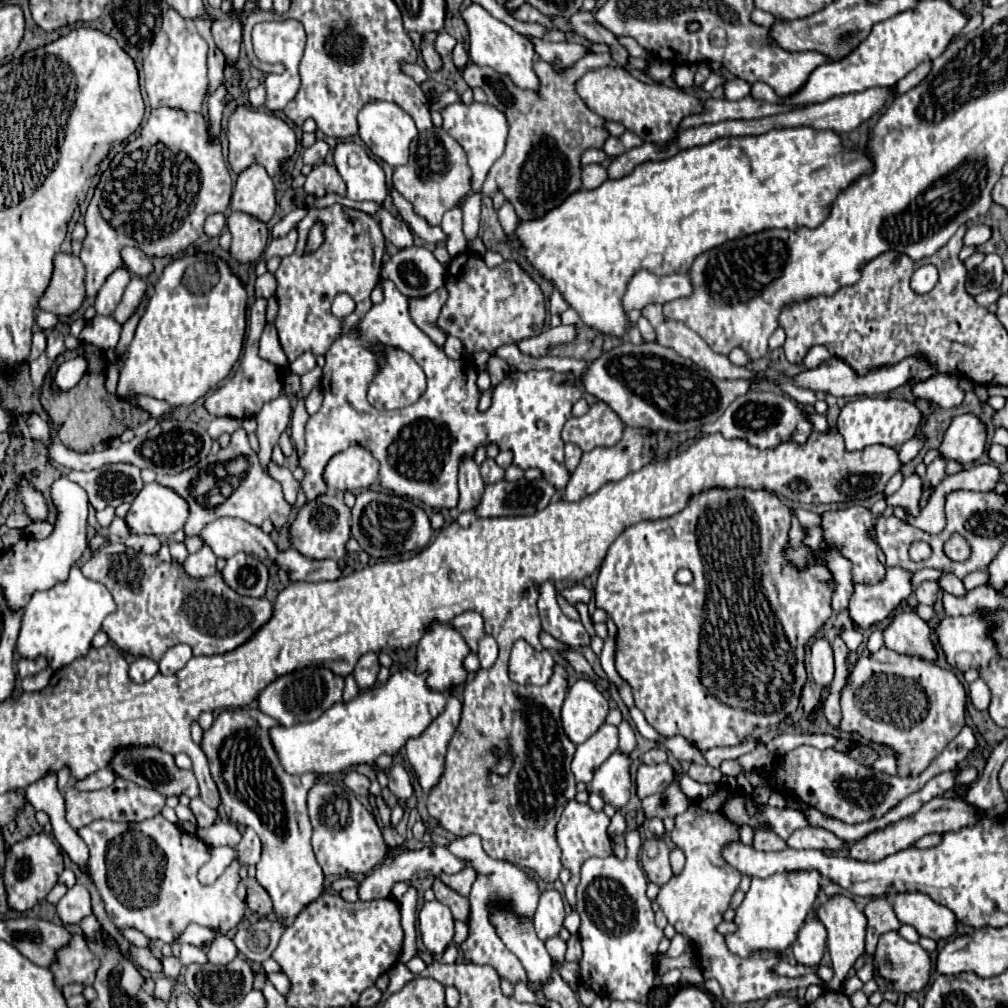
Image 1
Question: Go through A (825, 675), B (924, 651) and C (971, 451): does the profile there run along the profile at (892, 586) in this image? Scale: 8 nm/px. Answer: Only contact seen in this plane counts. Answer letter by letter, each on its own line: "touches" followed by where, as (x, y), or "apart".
A: apart
B: touches (892, 615)
C: apart

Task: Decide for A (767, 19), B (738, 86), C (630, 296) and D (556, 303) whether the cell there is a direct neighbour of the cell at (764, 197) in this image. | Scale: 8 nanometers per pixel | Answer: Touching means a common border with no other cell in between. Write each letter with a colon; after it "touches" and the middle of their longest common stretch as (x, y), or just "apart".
A: apart
B: apart
C: touches (652, 273)
D: touches (562, 297)

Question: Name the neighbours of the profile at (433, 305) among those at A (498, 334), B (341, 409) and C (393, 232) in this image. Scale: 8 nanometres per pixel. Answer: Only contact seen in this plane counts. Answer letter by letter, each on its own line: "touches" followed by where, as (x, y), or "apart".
A: touches (442, 307)
B: touches (420, 328)
C: apart

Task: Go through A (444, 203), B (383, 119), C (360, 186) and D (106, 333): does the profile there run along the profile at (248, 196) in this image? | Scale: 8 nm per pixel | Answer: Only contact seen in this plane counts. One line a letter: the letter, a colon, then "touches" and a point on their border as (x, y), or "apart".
A: apart
B: apart
C: apart
D: apart

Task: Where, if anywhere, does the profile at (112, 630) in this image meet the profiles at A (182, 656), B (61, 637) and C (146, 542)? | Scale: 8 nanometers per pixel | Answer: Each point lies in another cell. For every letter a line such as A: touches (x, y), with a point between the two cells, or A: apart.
A: touches (175, 645)
B: touches (106, 589)
C: touches (142, 551)

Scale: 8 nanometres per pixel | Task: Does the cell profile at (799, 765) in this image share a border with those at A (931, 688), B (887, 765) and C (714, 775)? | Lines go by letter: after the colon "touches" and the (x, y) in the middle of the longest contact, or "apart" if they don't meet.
A: touches (934, 758)
B: touches (882, 771)
C: apart

